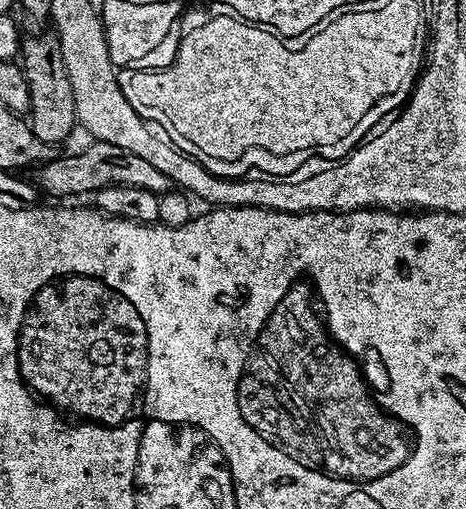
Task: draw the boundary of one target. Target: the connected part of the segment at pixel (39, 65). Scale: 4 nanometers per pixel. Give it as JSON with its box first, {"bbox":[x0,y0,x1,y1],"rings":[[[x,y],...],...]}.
{"bbox":[19,31,79,146],"rings":[[[44,31],[26,36],[21,43],[19,64],[25,71],[27,87],[29,88],[29,98],[31,99],[31,107],[27,114],[31,131],[39,139],[43,139],[43,143],[60,146],[62,144],[61,141],[67,140],[72,135],[73,128],[78,128],[79,122],[77,120],[75,91],[71,87],[71,79],[67,75],[67,63],[63,59],[63,47],[59,43],[56,32]]]}

